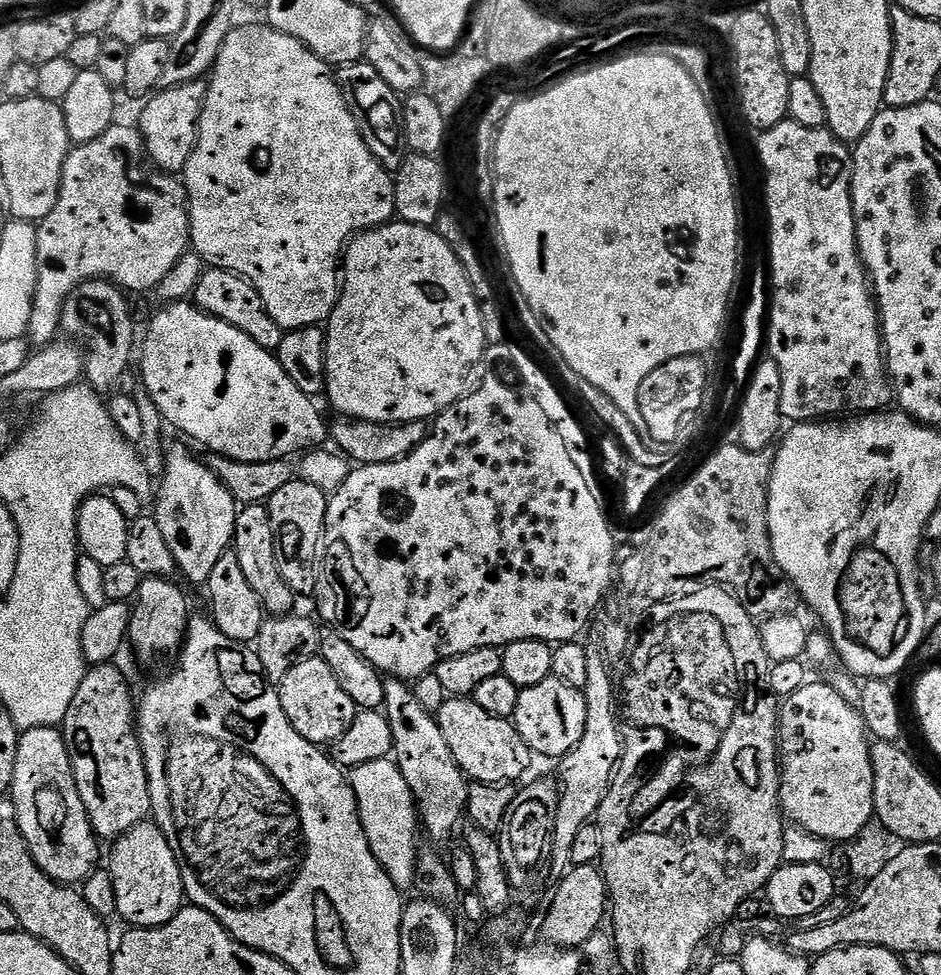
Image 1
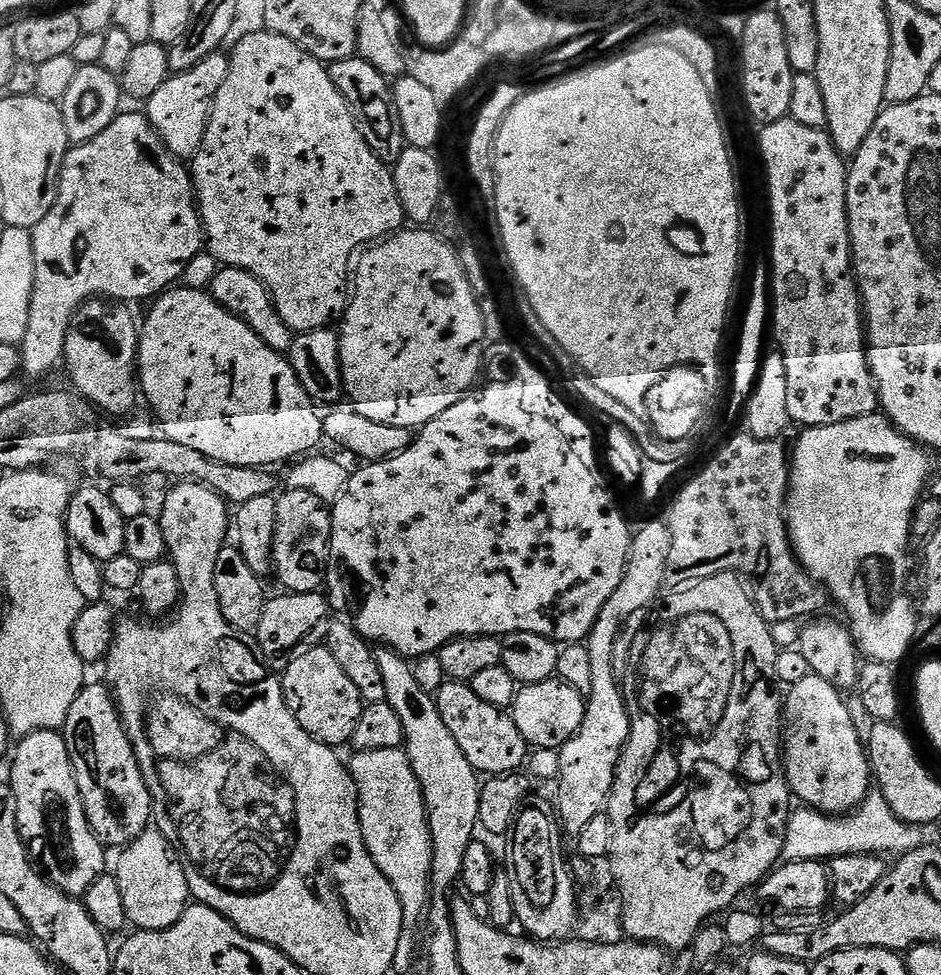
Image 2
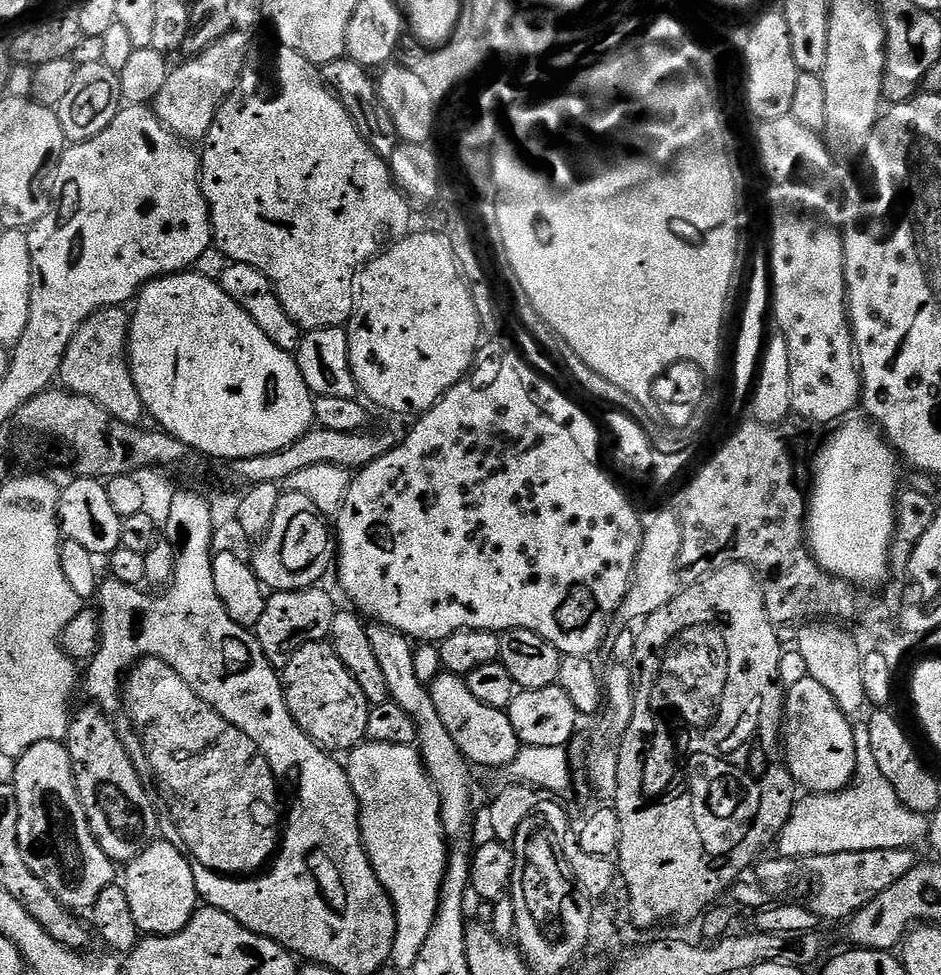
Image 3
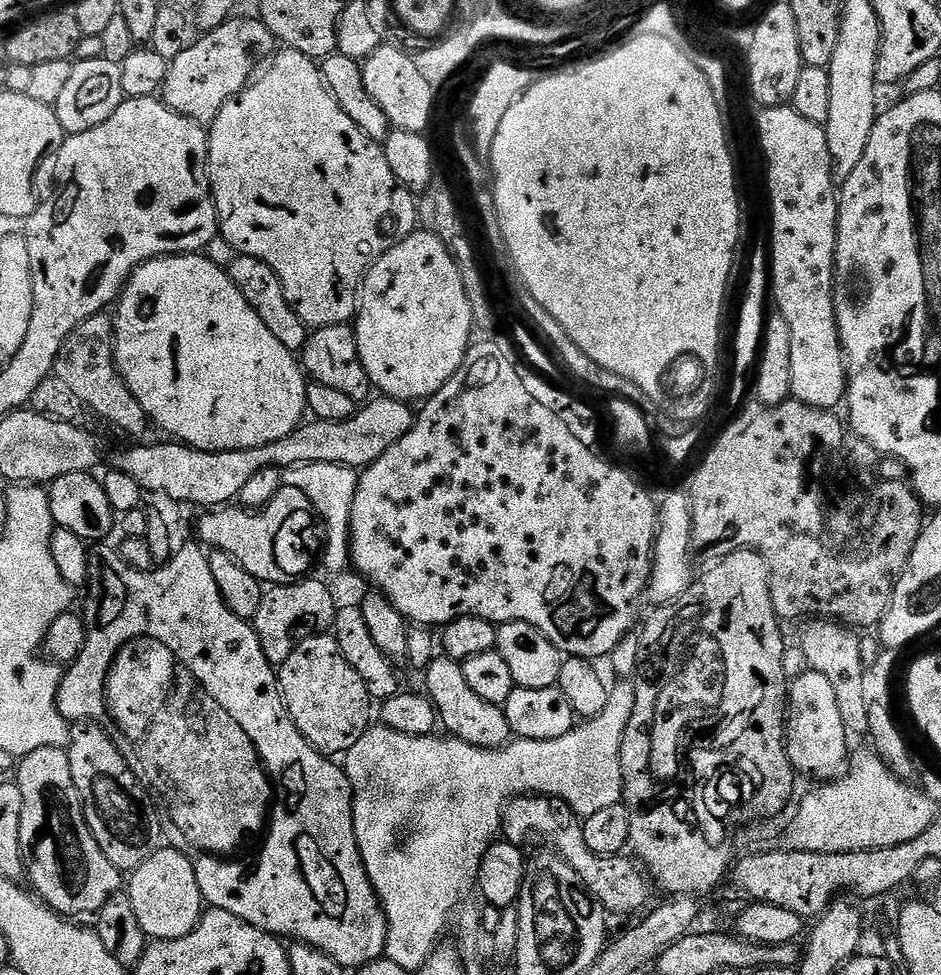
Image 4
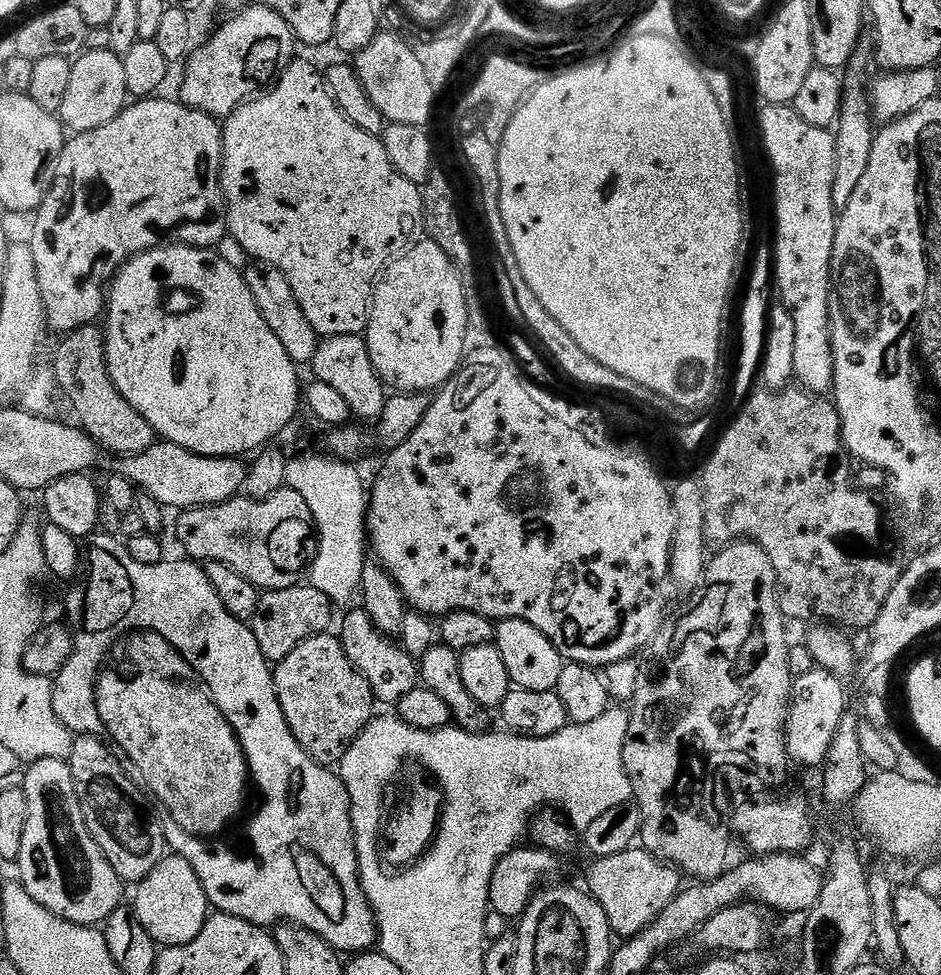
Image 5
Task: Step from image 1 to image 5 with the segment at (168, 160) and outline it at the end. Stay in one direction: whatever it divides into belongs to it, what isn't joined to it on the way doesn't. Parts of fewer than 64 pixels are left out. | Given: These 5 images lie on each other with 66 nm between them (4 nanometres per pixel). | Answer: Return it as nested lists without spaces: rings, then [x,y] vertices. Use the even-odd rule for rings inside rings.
[[[253,3],[252,7],[241,8],[239,12],[229,15],[227,18],[229,20],[204,45],[201,48],[199,45],[188,57],[183,65],[183,68],[185,67],[184,81],[181,82],[180,93],[178,93],[181,104],[194,110],[202,110],[202,114],[210,114],[217,118],[228,117],[234,109],[248,103],[261,89],[271,85],[292,63],[294,59],[292,51],[298,48],[297,41],[286,26],[284,19],[263,3]]]

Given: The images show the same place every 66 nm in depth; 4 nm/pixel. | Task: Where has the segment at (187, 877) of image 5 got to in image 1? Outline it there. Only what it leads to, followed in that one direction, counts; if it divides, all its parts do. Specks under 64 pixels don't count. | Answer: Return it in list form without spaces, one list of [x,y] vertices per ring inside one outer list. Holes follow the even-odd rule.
[[[145,822],[134,826],[127,834],[119,837],[111,845],[112,857],[106,864],[106,870],[114,878],[114,898],[116,899],[116,916],[124,919],[132,928],[157,928],[173,920],[185,907],[186,897],[184,883],[174,850],[155,822]]]

